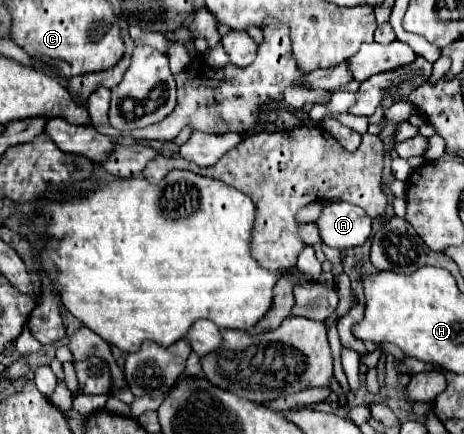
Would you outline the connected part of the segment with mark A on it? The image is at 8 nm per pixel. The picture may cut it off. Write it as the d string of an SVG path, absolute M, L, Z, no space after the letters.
M335 201L331 205L325 203L317 225L323 243L337 249L363 245L371 235L369 215L361 207L343 201Z

